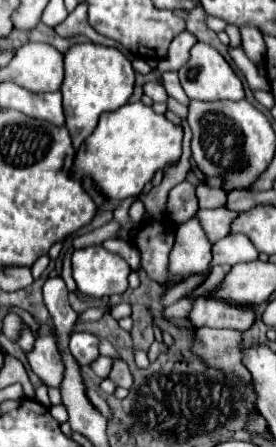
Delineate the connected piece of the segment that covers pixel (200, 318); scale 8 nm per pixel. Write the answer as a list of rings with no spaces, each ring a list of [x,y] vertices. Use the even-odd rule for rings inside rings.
[[[204,294],[196,298],[188,322],[194,328],[210,326],[210,328],[232,328],[244,332],[254,324],[254,310],[248,306],[226,306],[222,302],[206,298]]]

